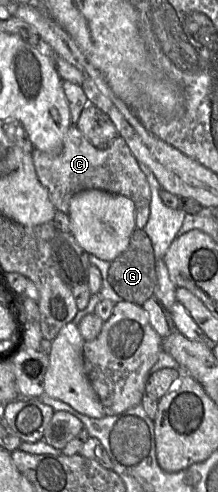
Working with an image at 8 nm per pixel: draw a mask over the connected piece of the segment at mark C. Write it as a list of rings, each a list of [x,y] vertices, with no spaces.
[[[71,125],[59,154],[48,154],[36,148],[31,153],[37,177],[48,190],[49,198],[58,211],[68,214],[73,196],[84,190],[99,189],[131,199],[135,205],[136,228],[146,226],[150,216],[150,187],[137,158],[122,137],[118,136],[106,149],[97,149],[76,125]]]

